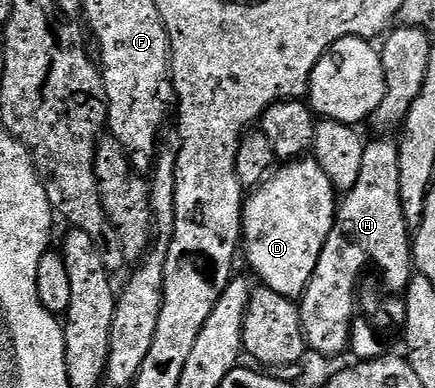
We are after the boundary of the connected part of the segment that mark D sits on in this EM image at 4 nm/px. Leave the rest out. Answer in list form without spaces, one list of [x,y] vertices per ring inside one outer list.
[[[306,155],[274,168],[250,193],[253,194],[250,197],[248,194],[241,214],[243,257],[249,260],[250,267],[261,276],[260,284],[264,288],[290,299],[300,298],[319,263],[319,255],[337,218],[338,190],[334,189],[321,164],[312,156]]]

